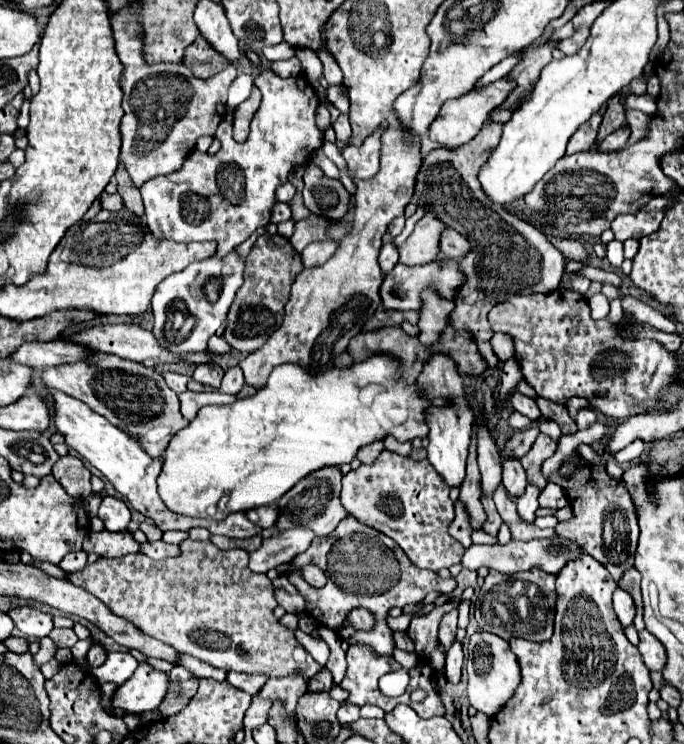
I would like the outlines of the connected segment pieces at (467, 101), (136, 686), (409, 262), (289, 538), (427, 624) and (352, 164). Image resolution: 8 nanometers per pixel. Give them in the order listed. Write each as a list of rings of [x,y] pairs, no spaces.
[[[506,78],[502,80],[496,80],[492,82],[490,86],[486,86],[484,90],[472,90],[470,94],[462,96],[462,98],[456,98],[456,100],[446,100],[442,104],[442,110],[438,112],[436,120],[432,122],[430,126],[430,140],[432,142],[438,142],[442,146],[448,146],[448,148],[458,148],[462,144],[466,144],[468,140],[472,140],[478,130],[482,128],[482,124],[486,122],[488,114],[498,108],[506,98],[508,98],[508,92],[514,88],[514,82],[508,82]]]
[[[140,664],[134,676],[118,686],[112,698],[112,706],[126,710],[128,714],[140,714],[154,710],[162,704],[168,692],[168,674],[152,668],[150,664]]]
[[[426,214],[408,236],[408,240],[398,248],[400,262],[406,266],[422,266],[432,262],[438,256],[438,234],[444,224],[434,218],[434,214]]]
[[[294,528],[286,530],[286,534],[278,534],[264,540],[262,546],[250,554],[250,570],[266,572],[270,568],[290,562],[296,554],[304,552],[310,546],[312,538],[314,534],[310,534],[310,530]]]
[[[450,598],[450,602],[446,602],[442,606],[436,606],[430,614],[426,614],[426,616],[414,616],[412,618],[406,634],[414,642],[416,652],[422,658],[428,658],[430,652],[438,648],[438,644],[440,644],[438,642],[438,626],[440,626],[440,620],[450,610],[456,610],[458,604],[460,604],[460,598]]]
[[[386,122],[378,126],[376,132],[372,132],[360,146],[350,145],[342,150],[342,156],[346,160],[346,172],[350,178],[360,180],[372,180],[380,170],[380,136],[386,130]]]

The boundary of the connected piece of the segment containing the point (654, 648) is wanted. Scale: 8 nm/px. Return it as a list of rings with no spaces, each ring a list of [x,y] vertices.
[[[642,630],[640,632],[638,650],[640,650],[640,654],[642,654],[644,664],[648,666],[648,670],[654,670],[654,672],[662,672],[664,670],[664,666],[666,666],[664,646],[648,630]]]

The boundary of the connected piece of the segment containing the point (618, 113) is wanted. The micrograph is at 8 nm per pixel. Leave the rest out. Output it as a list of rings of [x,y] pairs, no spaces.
[[[616,94],[614,98],[610,98],[608,102],[608,110],[604,114],[604,120],[600,124],[600,132],[598,132],[598,138],[596,142],[604,140],[610,132],[614,130],[620,130],[620,128],[626,128],[626,110],[624,110],[624,104],[622,104],[622,96]]]

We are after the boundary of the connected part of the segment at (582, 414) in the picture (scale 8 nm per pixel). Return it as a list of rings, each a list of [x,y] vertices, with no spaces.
[[[584,408],[584,410],[580,410],[580,412],[578,412],[578,416],[576,416],[578,430],[584,430],[584,428],[592,426],[596,420],[598,420],[598,412],[596,412],[596,410],[590,410],[590,408]]]

